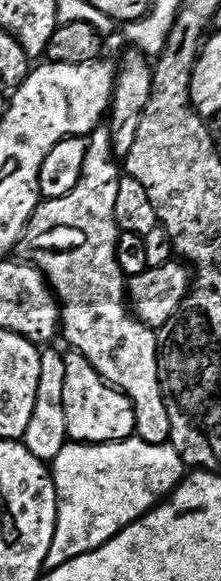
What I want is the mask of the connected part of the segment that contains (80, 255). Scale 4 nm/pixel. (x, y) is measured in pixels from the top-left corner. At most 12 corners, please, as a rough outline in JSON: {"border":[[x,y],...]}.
{"border":[[89,134],[72,191],[16,246],[46,277],[60,337],[170,440],[158,334],[116,259],[120,161]]}

